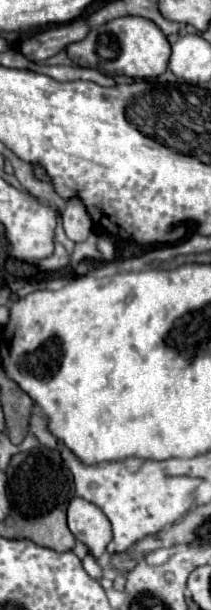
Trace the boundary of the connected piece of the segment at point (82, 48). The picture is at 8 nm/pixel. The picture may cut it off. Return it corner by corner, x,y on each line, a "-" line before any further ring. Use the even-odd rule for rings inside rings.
119,17
101,27
95,27
83,41
69,45
67,53
79,67
91,67
105,75
151,79
165,73
171,45
153,21
143,17

